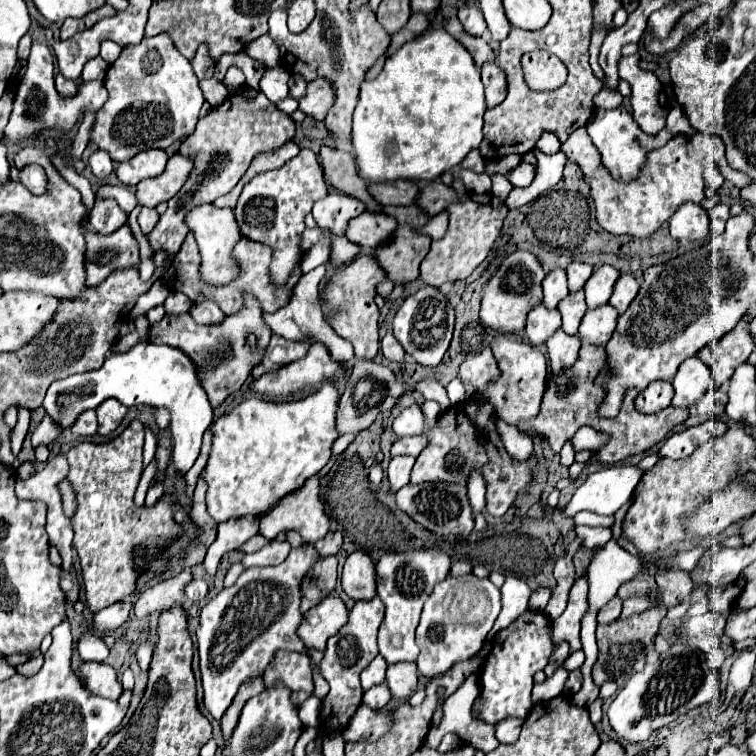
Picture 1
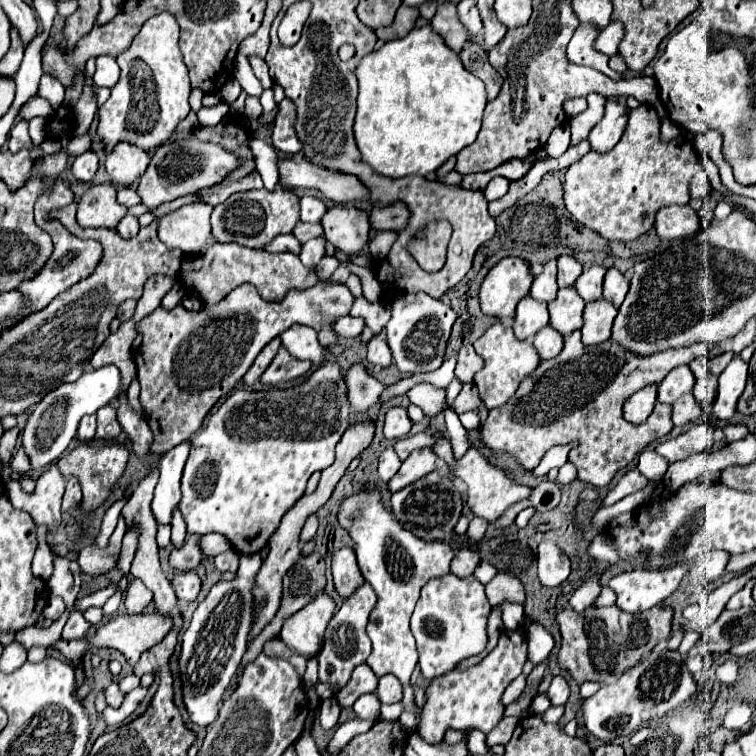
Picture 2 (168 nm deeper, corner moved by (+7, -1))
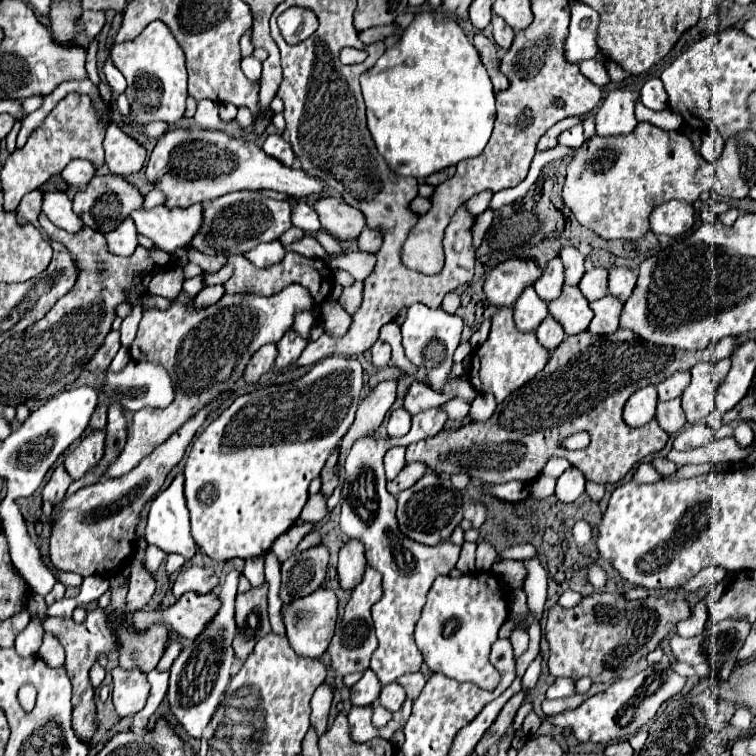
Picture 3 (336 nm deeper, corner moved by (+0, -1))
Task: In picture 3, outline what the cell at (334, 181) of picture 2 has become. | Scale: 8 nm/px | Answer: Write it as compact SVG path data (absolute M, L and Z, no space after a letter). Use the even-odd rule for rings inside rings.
M178 127L166 131L150 153L150 159L146 163L146 177L150 183L156 185L156 189L166 193L166 207L170 209L190 207L194 203L204 203L242 189L282 189L282 193L298 199L320 193L324 189L324 181L308 177L302 169L296 171L284 167L280 161L266 155L254 141L238 139L224 131L200 127Z

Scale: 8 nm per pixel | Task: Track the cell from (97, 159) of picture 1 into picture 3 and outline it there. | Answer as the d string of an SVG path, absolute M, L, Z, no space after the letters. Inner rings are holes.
M72 159L64 171L62 171L62 179L70 185L70 187L86 187L86 183L94 177L94 167L90 161L86 159Z

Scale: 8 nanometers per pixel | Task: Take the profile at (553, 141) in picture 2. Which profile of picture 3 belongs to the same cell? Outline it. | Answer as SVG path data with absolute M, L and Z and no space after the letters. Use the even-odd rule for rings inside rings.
M576 125L576 127L572 127L572 129L568 129L568 131L564 131L564 133L560 135L558 145L566 145L566 147L578 149L584 141L586 141L586 137L584 137L584 133L582 133L582 125Z

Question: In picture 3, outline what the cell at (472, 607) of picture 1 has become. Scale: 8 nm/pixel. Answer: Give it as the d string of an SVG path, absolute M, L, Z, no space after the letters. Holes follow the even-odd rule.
M470 573L462 577L438 577L428 593L428 601L424 605L422 617L416 623L414 639L418 649L424 655L424 663L430 667L430 671L444 673L450 679L456 681L472 681L482 689L494 689L500 681L498 671L490 665L490 645L498 639L498 629L508 619L508 593L502 587L502 581L494 573Z

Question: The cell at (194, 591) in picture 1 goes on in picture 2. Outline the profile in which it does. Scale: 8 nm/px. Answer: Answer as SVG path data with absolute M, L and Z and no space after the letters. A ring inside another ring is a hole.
M187 571L187 573L177 573L171 581L175 593L177 593L177 599L185 605L185 603L191 603L195 601L195 597L199 595L199 589L201 589L201 579L195 575L195 571Z

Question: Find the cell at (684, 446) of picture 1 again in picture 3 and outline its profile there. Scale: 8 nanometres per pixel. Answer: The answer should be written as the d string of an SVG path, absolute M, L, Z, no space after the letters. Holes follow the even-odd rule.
M696 423L696 425L690 425L678 433L678 437L674 439L674 449L676 451L690 451L690 449L706 445L708 441L712 441L712 437L714 437L714 433L708 425Z

